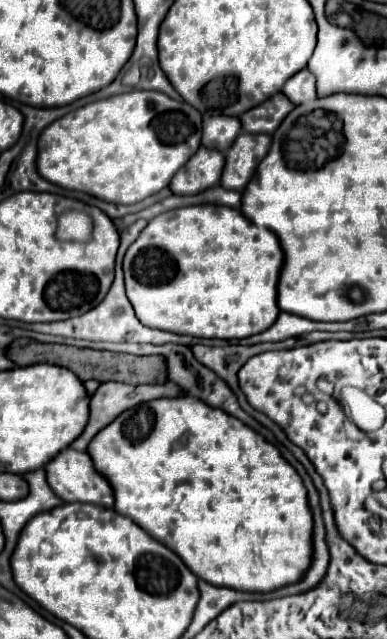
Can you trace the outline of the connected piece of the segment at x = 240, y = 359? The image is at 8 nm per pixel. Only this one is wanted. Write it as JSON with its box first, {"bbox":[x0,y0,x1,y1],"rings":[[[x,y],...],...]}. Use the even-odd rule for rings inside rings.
{"bbox":[192,333,336,415],"rings":[[[308,333],[308,335],[302,335],[302,337],[296,337],[296,339],[286,339],[286,341],[280,341],[280,343],[260,343],[260,345],[224,345],[224,347],[206,347],[206,345],[194,345],[192,351],[194,351],[194,357],[204,363],[206,367],[210,367],[218,377],[222,377],[230,389],[236,393],[238,397],[238,403],[240,407],[250,413],[250,415],[256,415],[252,413],[254,407],[246,401],[244,393],[240,391],[238,383],[236,381],[236,373],[238,369],[254,355],[262,353],[262,351],[274,351],[274,349],[292,349],[292,347],[300,347],[300,345],[310,345],[314,341],[324,341],[324,339],[336,339],[336,333]]]}

